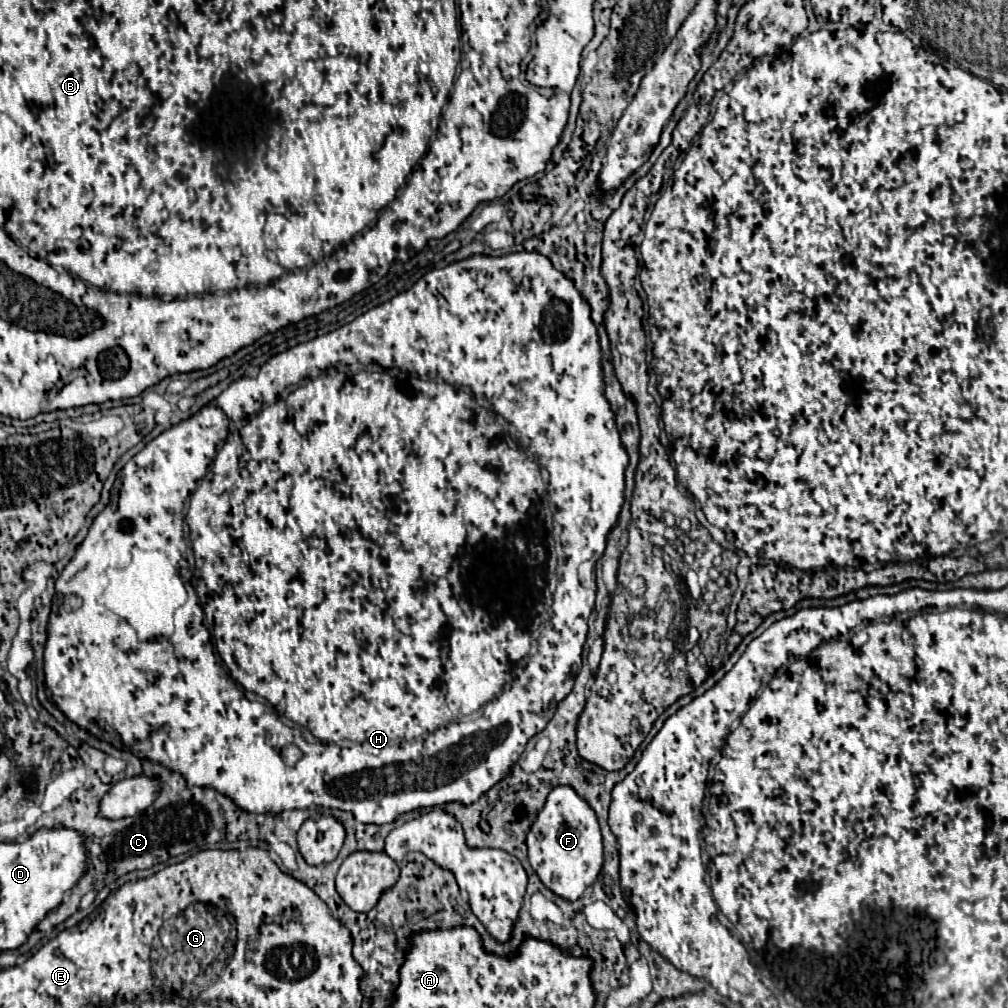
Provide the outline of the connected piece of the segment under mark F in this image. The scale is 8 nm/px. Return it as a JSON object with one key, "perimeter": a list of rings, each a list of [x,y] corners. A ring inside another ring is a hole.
{"perimeter":[[[570,786],[550,790],[542,812],[538,812],[526,834],[526,846],[530,866],[536,870],[542,884],[566,900],[578,900],[584,890],[594,884],[604,860],[602,834],[594,810]]]}

